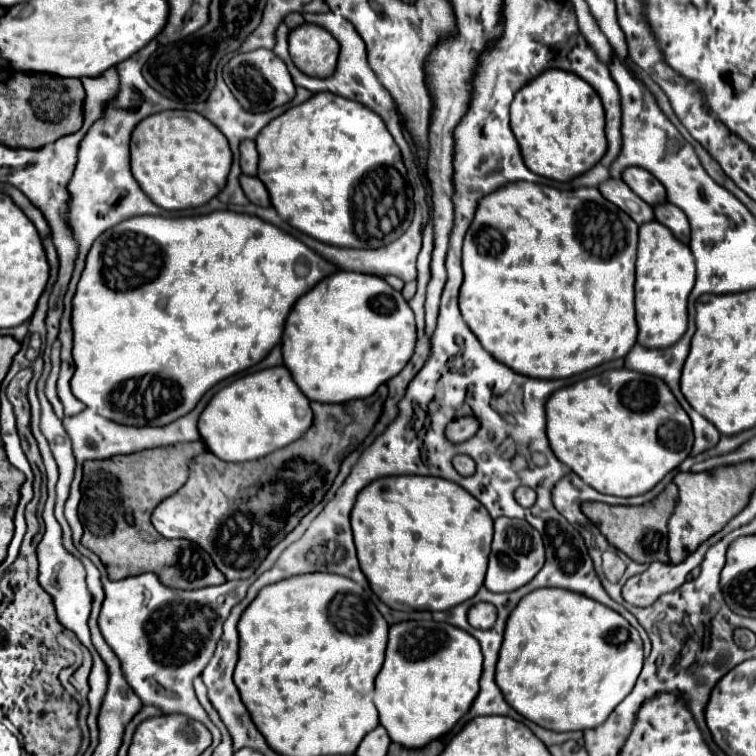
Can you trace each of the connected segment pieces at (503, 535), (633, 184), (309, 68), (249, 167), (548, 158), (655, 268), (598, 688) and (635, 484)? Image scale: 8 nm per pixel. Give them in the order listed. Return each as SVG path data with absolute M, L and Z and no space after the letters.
M500 517L494 521L494 541L492 541L492 553L488 561L488 573L484 587L492 593L506 593L514 591L516 587L526 585L534 579L534 575L544 565L544 545L540 533L524 519L508 519Z
M628 167L624 171L622 179L648 205L654 207L654 205L660 205L660 203L666 201L666 189L652 173L648 173L648 171L640 169L640 167Z
M302 25L290 33L290 57L294 65L312 77L328 77L336 71L338 41L318 25Z
M242 141L240 145L240 167L244 175L256 175L258 169L258 151L254 141Z
M550 69L522 87L510 105L510 127L526 167L546 179L572 181L592 169L606 153L604 107L598 93L574 73Z
M658 221L644 223L640 225L635 271L638 345L644 345L646 349L674 345L688 329L688 295L696 281L696 265L690 247L680 243Z
M544 587L538 591L528 593L518 607L510 613L508 621L506 621L506 631L504 631L504 643L500 649L500 657L496 664L496 683L500 687L500 691L504 693L504 699L526 719L534 721L536 725L544 727L544 729L552 729L552 731L584 731L590 727L598 727L600 723L604 723L608 719L608 715L616 709L616 705L620 701L624 701L624 697L632 691L640 671L642 671L642 639L638 635L638 631L616 611L600 605L598 601L592 601L590 597L584 597L580 593L568 591L568 589L556 589L556 587Z
M610 369L558 389L546 403L546 419L554 455L596 491L618 497L650 491L690 455L694 443L690 417L668 385L630 369Z

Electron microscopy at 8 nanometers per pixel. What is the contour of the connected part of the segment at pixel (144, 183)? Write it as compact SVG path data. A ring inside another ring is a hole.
M162 111L146 117L132 133L130 155L134 179L166 211L206 205L224 189L232 165L228 139L196 111Z

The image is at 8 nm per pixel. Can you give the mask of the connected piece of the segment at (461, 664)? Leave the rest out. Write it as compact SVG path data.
M436 621L394 623L388 633L386 661L376 677L374 705L392 743L418 749L440 739L468 713L480 691L480 643L466 631Z

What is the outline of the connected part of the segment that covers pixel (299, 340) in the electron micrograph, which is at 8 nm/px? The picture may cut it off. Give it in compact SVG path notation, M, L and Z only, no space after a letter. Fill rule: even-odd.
M338 271L298 299L284 327L282 355L296 385L310 401L344 403L370 397L382 383L396 377L412 357L416 341L416 321L400 291L374 275Z

